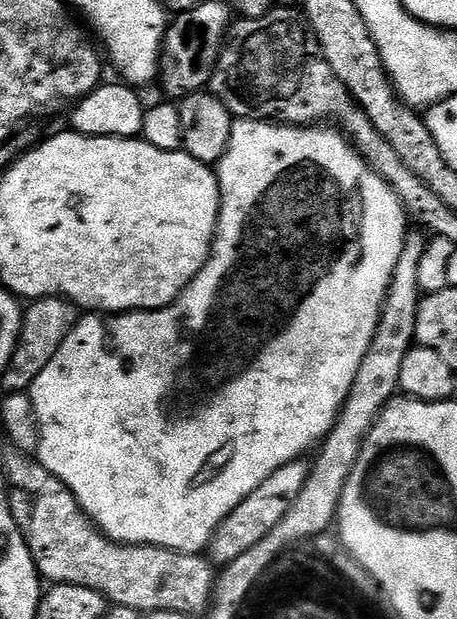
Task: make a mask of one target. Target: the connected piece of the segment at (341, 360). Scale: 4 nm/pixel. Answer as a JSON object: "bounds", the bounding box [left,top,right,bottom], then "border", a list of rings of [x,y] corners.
{"bounds":[29,119,409,553],"border":[[[236,119],[229,138],[229,146],[217,165],[217,175],[219,178],[219,199],[221,201],[217,239],[215,245],[211,247],[210,258],[207,259],[205,266],[197,274],[197,278],[193,278],[191,285],[168,308],[155,308],[152,312],[134,311],[107,315],[84,315],[79,323],[75,325],[75,329],[65,338],[61,350],[57,350],[53,362],[49,362],[49,366],[45,366],[45,370],[41,370],[41,374],[37,374],[37,378],[32,382],[29,389],[29,395],[37,410],[39,429],[41,430],[39,451],[37,453],[39,463],[43,464],[45,470],[52,472],[61,482],[65,482],[65,486],[75,495],[77,502],[83,507],[84,512],[94,520],[100,532],[104,532],[107,537],[119,544],[152,544],[158,548],[168,548],[174,552],[202,553],[210,545],[211,539],[215,537],[215,532],[221,526],[221,522],[225,518],[229,518],[229,514],[233,514],[233,510],[237,510],[237,506],[241,506],[241,502],[245,502],[245,498],[249,498],[249,494],[253,494],[253,490],[257,490],[257,486],[261,486],[261,482],[265,482],[265,478],[269,478],[269,474],[281,470],[281,466],[285,466],[289,462],[300,459],[304,454],[307,454],[303,452],[309,451],[311,447],[314,449],[316,445],[326,440],[331,433],[331,429],[335,427],[335,419],[339,416],[339,411],[342,410],[344,402],[347,401],[347,395],[353,386],[353,378],[357,378],[357,369],[365,358],[365,350],[369,350],[369,342],[373,342],[373,334],[379,325],[379,313],[383,311],[383,301],[387,299],[393,270],[397,266],[397,258],[401,258],[403,241],[406,240],[409,231],[409,225],[407,225],[409,220],[397,198],[397,194],[393,194],[390,186],[363,161],[363,157],[360,156],[354,144],[347,139],[346,135],[331,126],[288,126],[265,120]]]}

